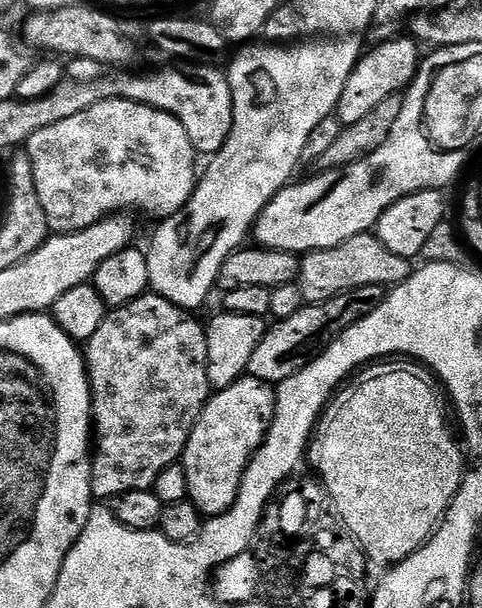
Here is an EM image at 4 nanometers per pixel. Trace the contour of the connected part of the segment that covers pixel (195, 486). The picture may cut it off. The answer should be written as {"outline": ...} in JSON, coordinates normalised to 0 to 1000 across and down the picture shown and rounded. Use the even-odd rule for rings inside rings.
{"outline":[[[517,618],[438,646],[427,660],[398,717],[390,717],[373,765],[390,783],[390,822],[429,854],[471,845],[490,829],[510,771],[560,712],[575,663],[577,645],[562,630]]]}

